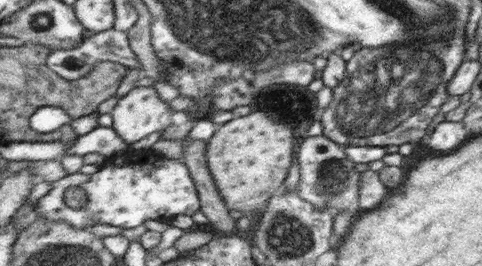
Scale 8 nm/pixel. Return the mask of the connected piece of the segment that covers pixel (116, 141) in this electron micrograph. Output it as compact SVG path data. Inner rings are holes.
M98 127L86 135L79 136L76 144L68 150L67 155L88 155L99 153L106 158L112 158L120 151L129 149L129 143L124 141L113 127Z

